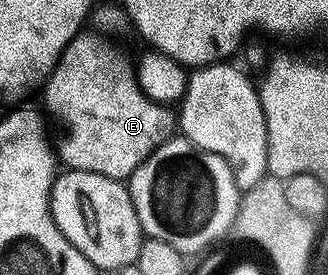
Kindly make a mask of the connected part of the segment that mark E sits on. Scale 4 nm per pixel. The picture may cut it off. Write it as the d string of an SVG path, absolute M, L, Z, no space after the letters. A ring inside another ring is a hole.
M81 32L74 35L70 44L66 44L66 48L60 53L55 68L42 83L42 91L44 90L42 110L54 131L55 153L67 169L94 172L114 181L124 182L132 177L136 169L164 141L177 133L178 118L167 105L155 102L144 95L136 80L133 59L128 59L112 43L115 41L107 33L91 33Z

